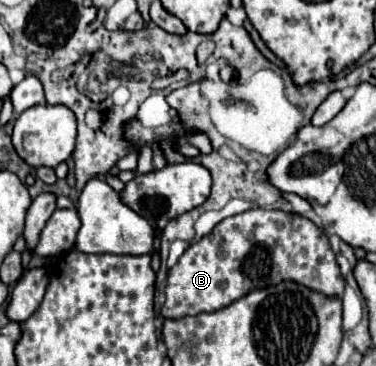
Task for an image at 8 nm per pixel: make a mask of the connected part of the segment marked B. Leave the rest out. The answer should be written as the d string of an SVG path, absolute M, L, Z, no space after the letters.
M251 209L241 215L233 215L223 219L215 225L215 229L205 235L203 239L189 245L189 249L179 257L179 261L169 269L167 285L165 285L165 305L161 309L163 317L169 319L181 319L187 315L199 315L199 313L211 313L217 309L223 309L231 305L233 301L241 299L243 295L263 289L269 285L277 285L285 279L303 283L305 287L323 293L325 297L343 297L345 281L339 273L339 265L335 261L335 253L329 245L329 239L319 227L295 213L287 211L265 211L265 209Z

